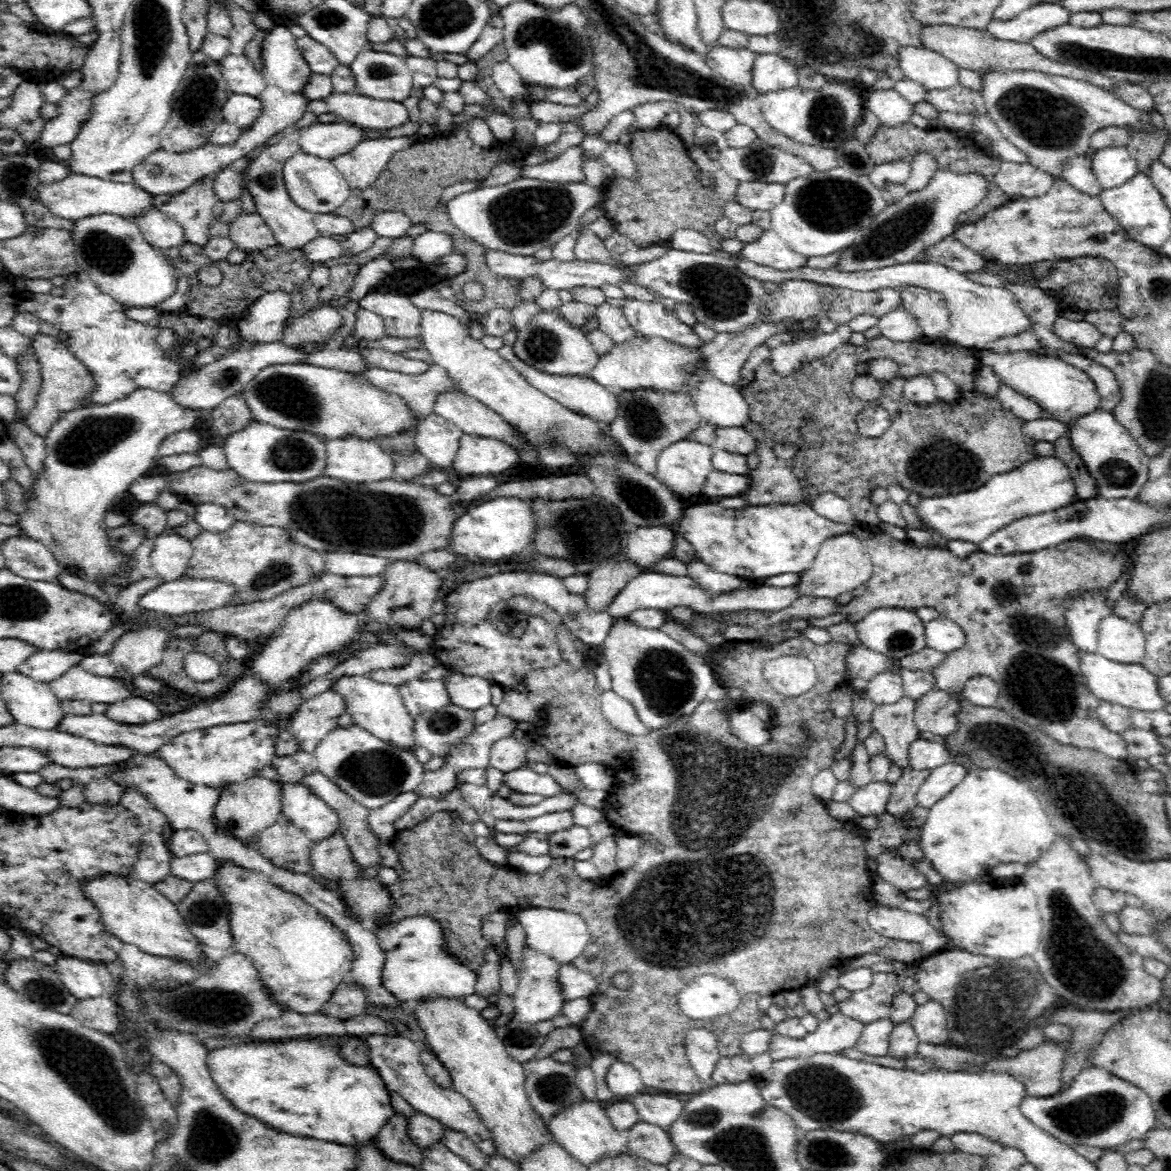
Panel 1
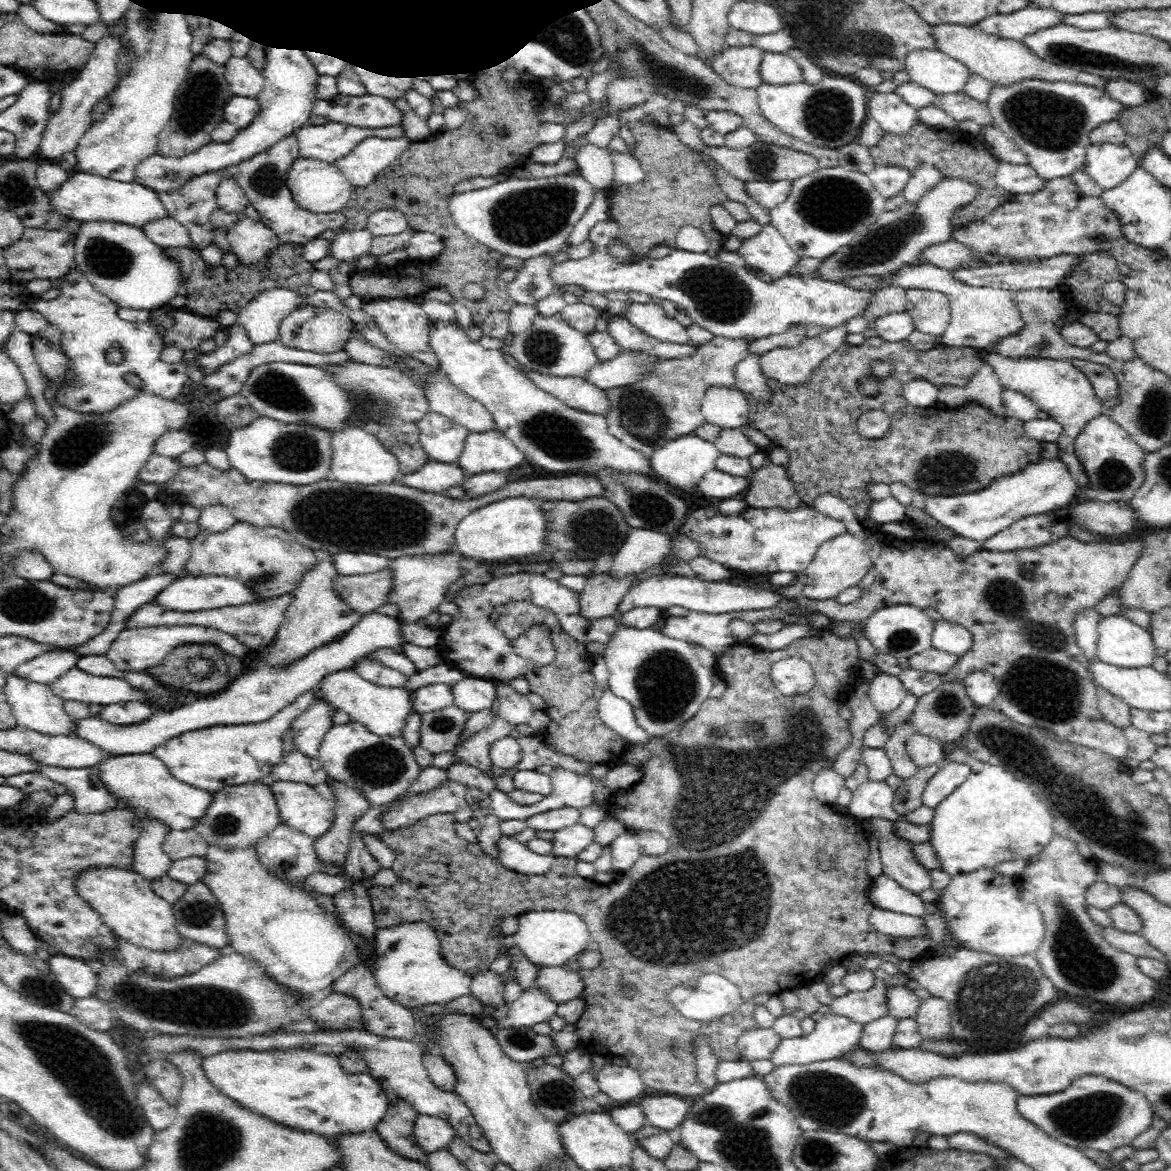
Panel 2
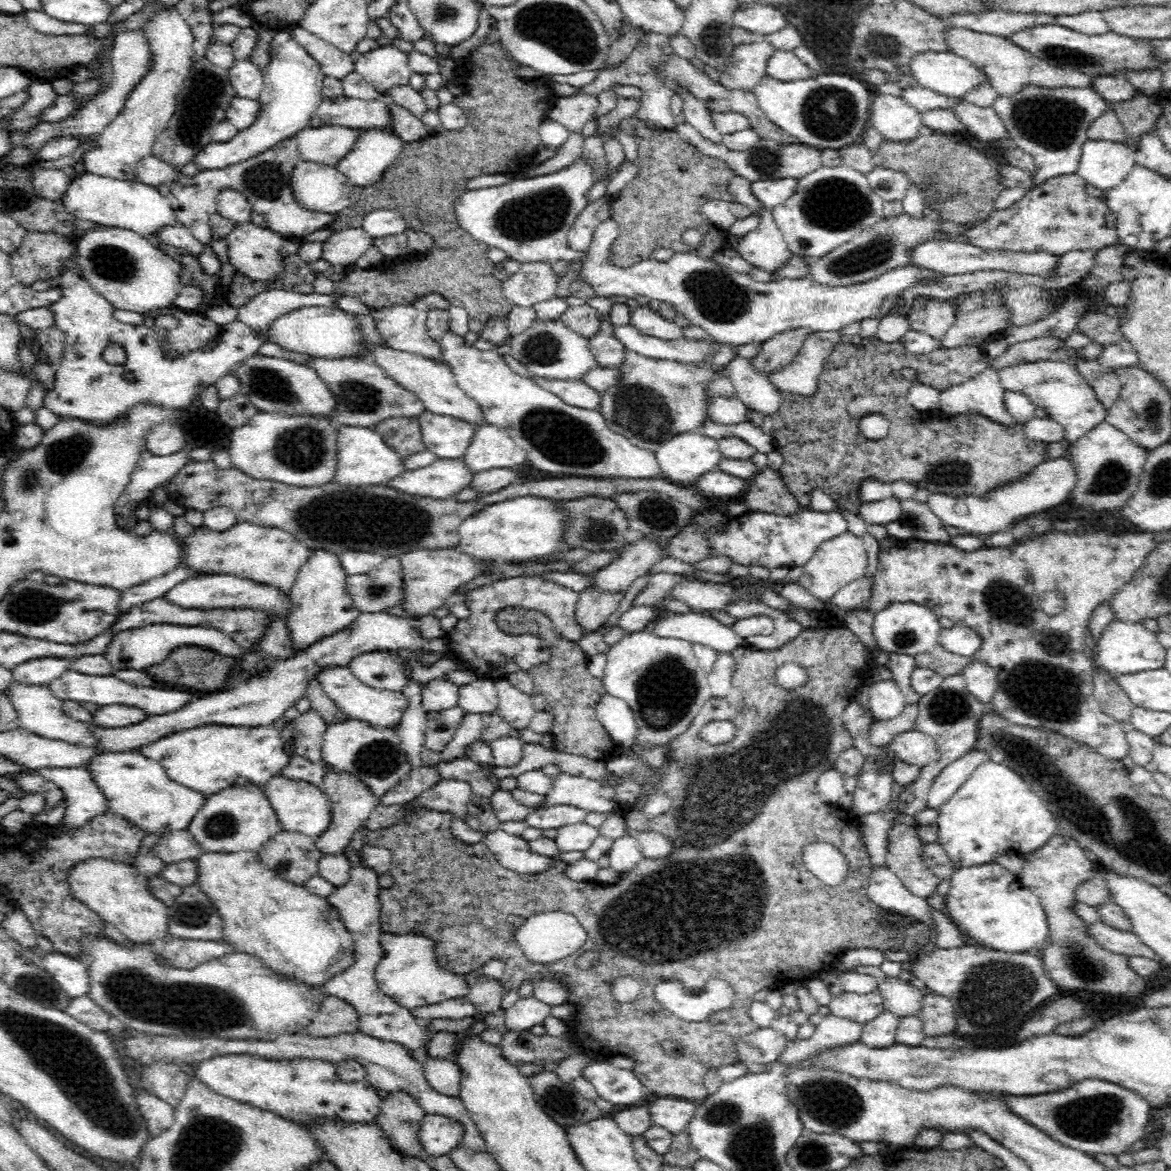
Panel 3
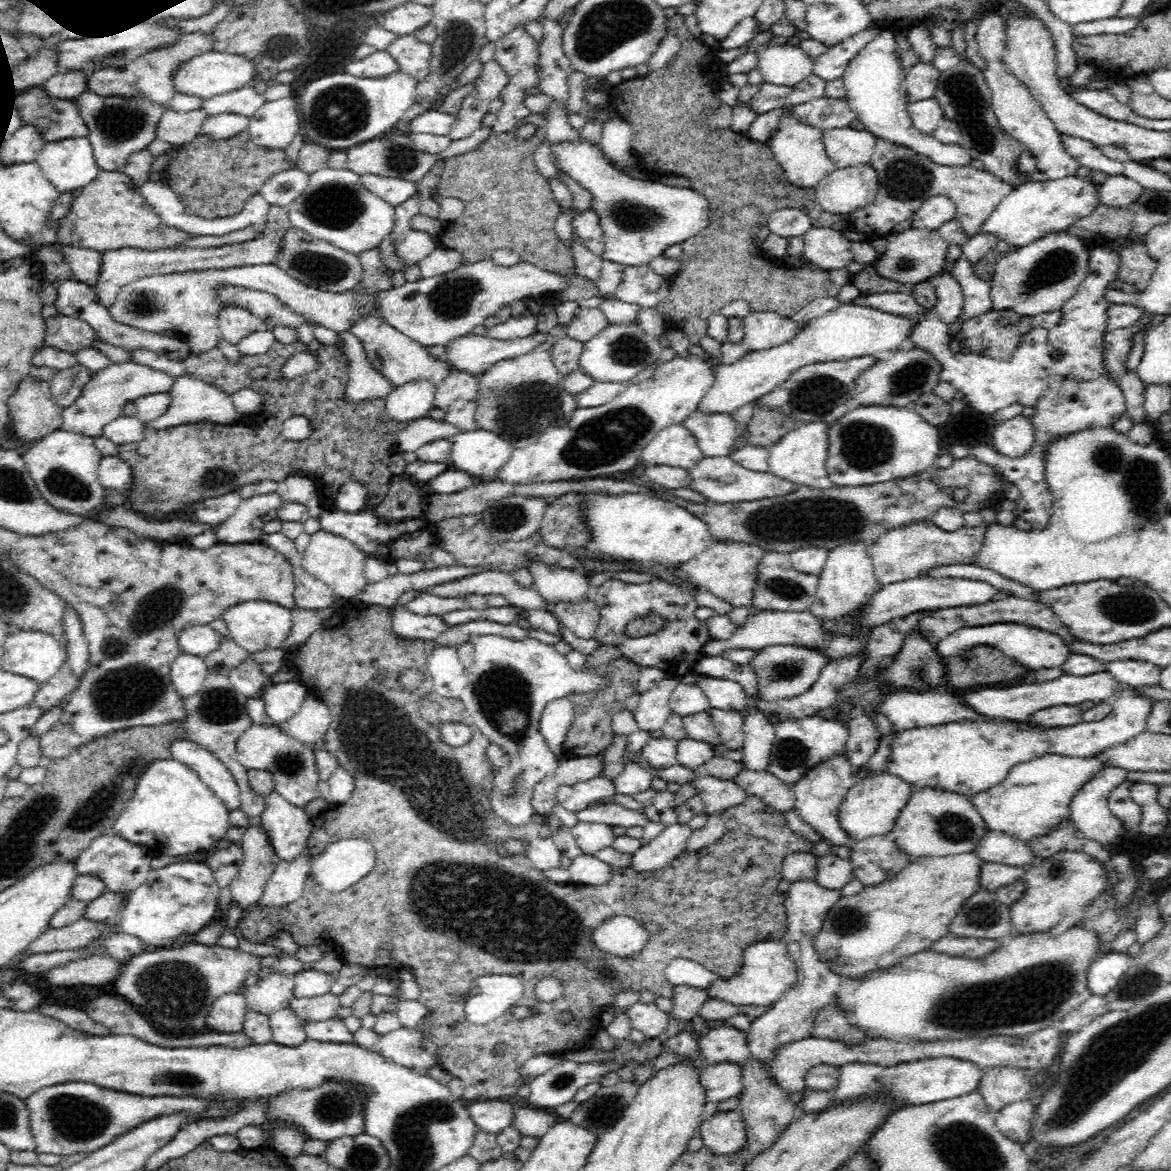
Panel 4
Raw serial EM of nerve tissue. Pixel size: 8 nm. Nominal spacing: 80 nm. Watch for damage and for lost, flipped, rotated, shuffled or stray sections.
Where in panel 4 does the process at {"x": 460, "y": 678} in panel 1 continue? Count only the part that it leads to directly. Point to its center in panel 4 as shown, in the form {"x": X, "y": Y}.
{"x": 685, "y": 699}

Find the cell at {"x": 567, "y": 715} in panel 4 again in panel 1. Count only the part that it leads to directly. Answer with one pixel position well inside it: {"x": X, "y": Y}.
{"x": 621, "y": 715}

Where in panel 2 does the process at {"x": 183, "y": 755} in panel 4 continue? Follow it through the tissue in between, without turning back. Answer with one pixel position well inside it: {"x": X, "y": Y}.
{"x": 950, "y": 777}

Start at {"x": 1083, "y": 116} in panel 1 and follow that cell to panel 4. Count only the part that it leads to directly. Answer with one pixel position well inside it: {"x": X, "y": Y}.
{"x": 117, "y": 126}

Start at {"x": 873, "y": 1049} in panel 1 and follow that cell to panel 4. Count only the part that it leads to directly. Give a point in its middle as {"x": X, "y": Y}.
{"x": 287, "y": 1028}

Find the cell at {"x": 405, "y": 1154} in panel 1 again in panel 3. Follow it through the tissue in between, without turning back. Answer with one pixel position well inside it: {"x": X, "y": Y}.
{"x": 400, "y": 1115}

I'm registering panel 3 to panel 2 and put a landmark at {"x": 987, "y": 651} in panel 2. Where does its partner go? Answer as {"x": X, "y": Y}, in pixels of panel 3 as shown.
{"x": 987, "y": 651}

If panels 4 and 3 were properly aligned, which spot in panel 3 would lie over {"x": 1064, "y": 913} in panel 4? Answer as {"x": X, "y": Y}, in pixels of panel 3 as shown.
{"x": 106, "y": 913}

